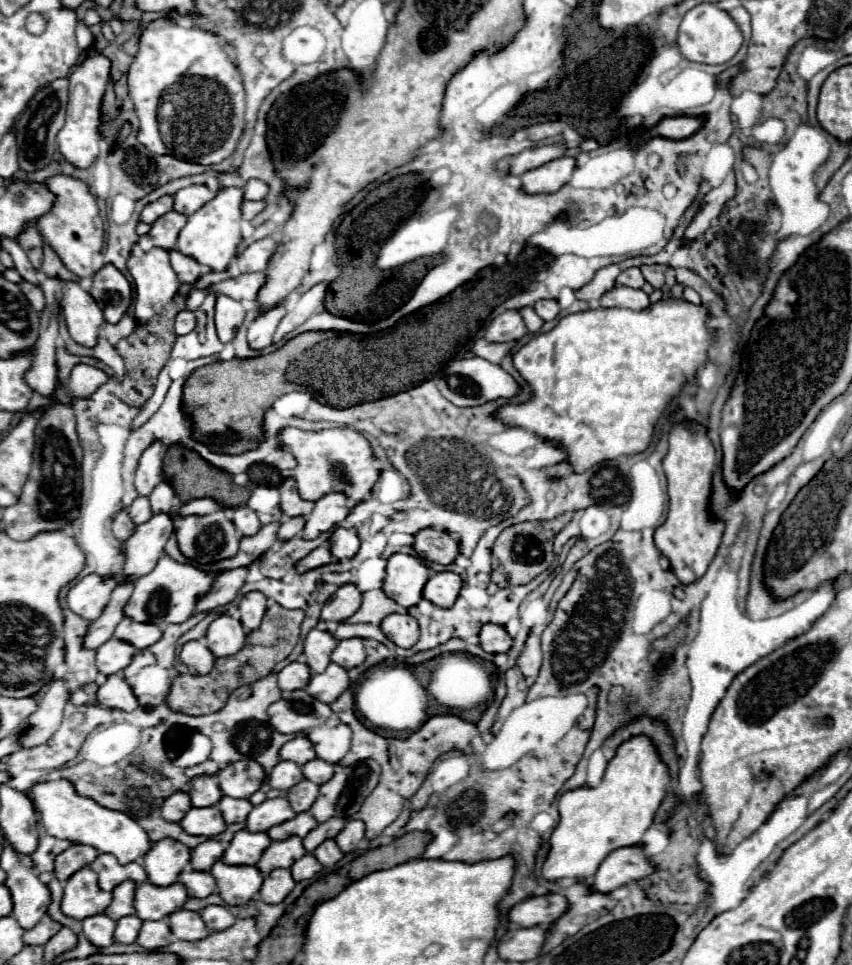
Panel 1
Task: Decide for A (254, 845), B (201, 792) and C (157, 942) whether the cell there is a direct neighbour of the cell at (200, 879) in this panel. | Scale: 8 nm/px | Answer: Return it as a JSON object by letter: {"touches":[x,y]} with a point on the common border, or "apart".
{"A":"apart","B":"apart","C":"apart"}

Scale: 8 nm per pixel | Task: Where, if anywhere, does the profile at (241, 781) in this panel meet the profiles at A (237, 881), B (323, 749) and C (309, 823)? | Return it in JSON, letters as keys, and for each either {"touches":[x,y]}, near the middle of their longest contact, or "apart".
{"A":"apart","B":"apart","C":"apart"}

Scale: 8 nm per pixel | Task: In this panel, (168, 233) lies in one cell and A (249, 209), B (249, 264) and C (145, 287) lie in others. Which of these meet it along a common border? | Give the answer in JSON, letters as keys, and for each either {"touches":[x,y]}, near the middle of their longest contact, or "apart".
{"A":"apart","B":"apart","C":{"touches":[156,248]}}

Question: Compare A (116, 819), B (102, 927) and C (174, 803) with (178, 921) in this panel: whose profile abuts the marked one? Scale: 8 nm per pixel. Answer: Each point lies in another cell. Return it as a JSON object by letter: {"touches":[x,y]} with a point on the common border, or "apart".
{"A":"apart","B":"apart","C":"apart"}

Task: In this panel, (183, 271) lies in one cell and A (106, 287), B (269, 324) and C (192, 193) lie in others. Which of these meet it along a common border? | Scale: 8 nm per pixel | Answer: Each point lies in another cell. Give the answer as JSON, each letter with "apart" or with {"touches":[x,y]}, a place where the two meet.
{"A":"apart","B":"apart","C":"apart"}

